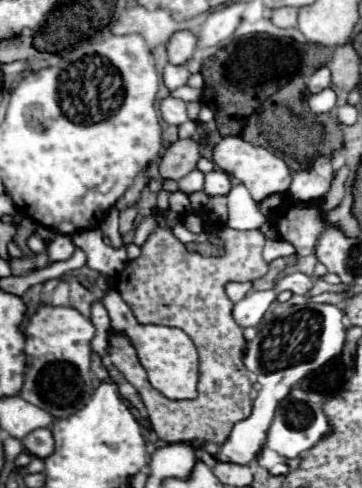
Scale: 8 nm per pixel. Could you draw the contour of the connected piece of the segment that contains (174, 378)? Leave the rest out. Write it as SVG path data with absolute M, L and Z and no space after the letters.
M109 289L103 295L103 305L111 317L111 331L125 331L125 335L133 341L139 361L145 367L151 385L169 399L193 399L197 397L197 377L199 377L199 363L197 363L197 349L187 333L175 327L163 325L141 325L135 321L129 305L117 295L117 291Z

